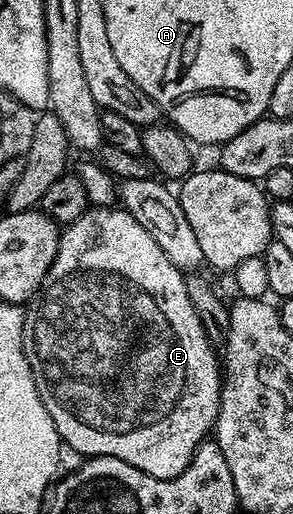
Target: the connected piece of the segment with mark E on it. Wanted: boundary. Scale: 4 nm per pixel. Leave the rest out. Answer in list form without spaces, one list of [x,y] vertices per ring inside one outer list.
[[[115,205],[91,207],[80,219],[62,228],[57,257],[49,269],[47,282],[39,288],[38,295],[31,300],[23,316],[23,352],[35,378],[37,393],[41,393],[45,409],[49,409],[49,417],[53,417],[53,425],[60,440],[73,445],[84,457],[117,457],[141,469],[141,473],[149,473],[149,477],[172,479],[191,464],[193,453],[212,434],[215,418],[219,416],[221,359],[215,356],[218,355],[216,348],[205,337],[205,329],[193,309],[193,301],[189,301],[184,272],[175,267],[173,261],[165,257],[165,253],[161,253],[161,245],[149,237],[149,229],[145,229],[130,213]]]

